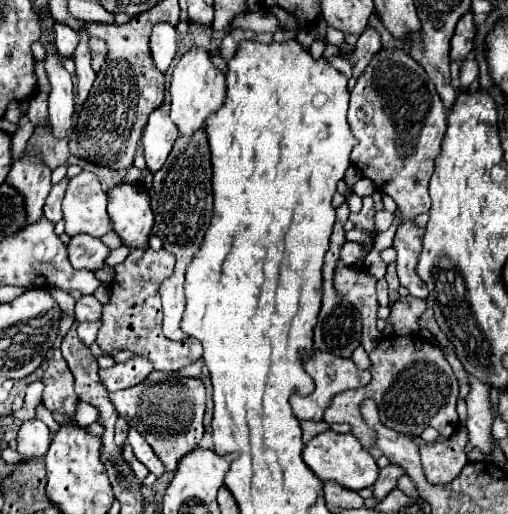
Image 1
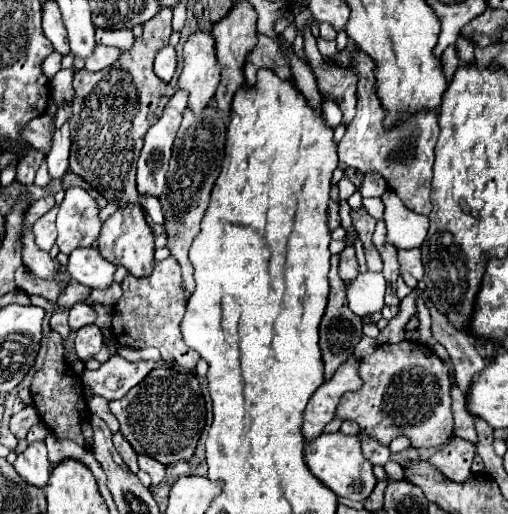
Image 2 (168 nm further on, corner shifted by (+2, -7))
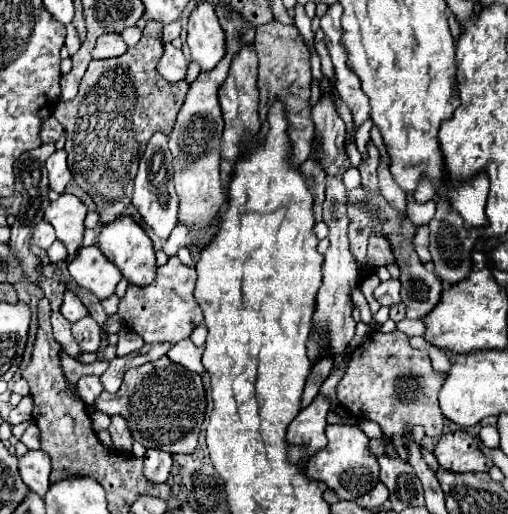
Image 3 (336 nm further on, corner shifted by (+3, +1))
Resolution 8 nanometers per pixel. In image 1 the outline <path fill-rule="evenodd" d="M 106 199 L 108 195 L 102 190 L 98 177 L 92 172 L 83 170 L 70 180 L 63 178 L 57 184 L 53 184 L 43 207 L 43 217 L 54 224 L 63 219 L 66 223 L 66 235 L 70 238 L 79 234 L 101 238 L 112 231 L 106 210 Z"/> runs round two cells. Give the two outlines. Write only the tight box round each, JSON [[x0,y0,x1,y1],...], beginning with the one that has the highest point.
[[61,170,112,238],[43,178,68,224]]

